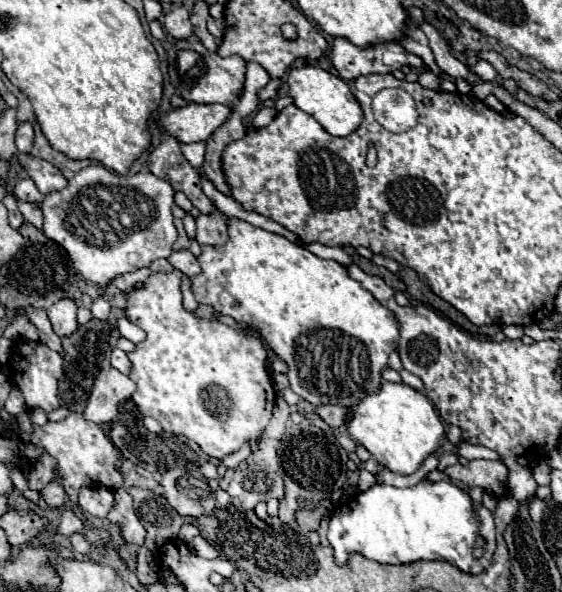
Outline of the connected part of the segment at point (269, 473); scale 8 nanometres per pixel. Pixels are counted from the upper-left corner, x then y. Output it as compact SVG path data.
M278 396L276 400L276 406L274 406L274 416L270 420L270 424L266 426L266 432L264 432L264 438L256 444L256 452L252 456L248 456L248 460L244 460L236 470L234 470L234 476L228 484L228 494L242 506L242 510L254 510L254 506L258 502L268 502L270 498L276 498L280 500L282 494L284 494L284 482L282 482L282 476L280 476L280 464L278 464L278 444L280 444L280 438L286 430L286 420L290 416L290 406L284 402L282 396Z

